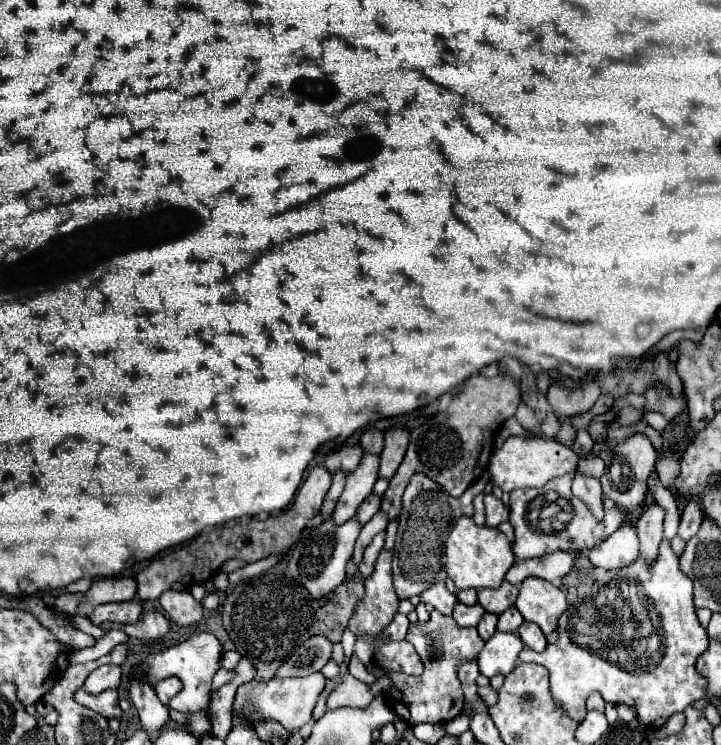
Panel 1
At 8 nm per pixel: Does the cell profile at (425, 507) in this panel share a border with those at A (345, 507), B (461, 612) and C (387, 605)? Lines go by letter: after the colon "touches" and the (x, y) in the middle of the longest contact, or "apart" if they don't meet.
A: apart
B: apart
C: touches (392, 578)

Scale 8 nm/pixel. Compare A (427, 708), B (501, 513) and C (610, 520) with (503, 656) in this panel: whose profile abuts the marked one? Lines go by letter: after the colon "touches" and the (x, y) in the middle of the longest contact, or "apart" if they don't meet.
A: touches (480, 650)
B: apart
C: apart

